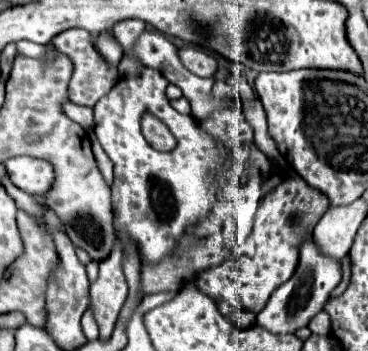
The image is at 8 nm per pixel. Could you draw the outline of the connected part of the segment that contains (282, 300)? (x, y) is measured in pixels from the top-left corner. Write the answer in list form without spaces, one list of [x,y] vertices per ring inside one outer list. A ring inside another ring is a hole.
[[[308,239],[300,247],[300,263],[296,273],[290,277],[290,281],[286,281],[286,285],[280,285],[280,289],[274,291],[274,297],[270,297],[266,307],[256,315],[256,325],[264,327],[272,335],[286,335],[286,333],[294,333],[300,327],[306,327],[308,321],[322,311],[322,305],[328,301],[330,293],[340,283],[340,279],[342,273],[338,259],[322,257],[322,253],[318,253],[318,247],[312,243],[312,239]]]

